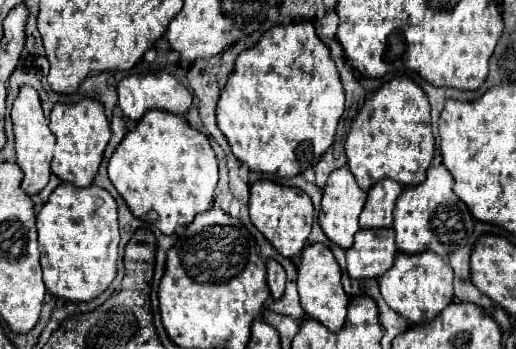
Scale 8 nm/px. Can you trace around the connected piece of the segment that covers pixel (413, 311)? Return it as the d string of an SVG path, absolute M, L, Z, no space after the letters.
M398 252L394 266L380 278L380 292L386 304L410 320L410 324L426 324L452 302L452 268L442 256L434 256L434 252Z

